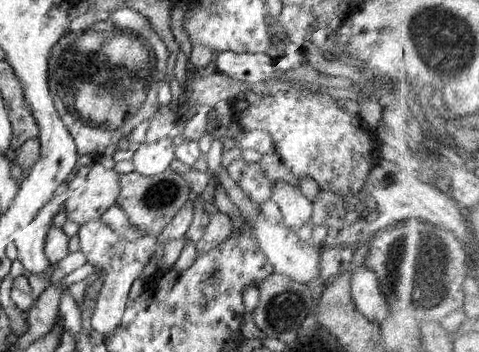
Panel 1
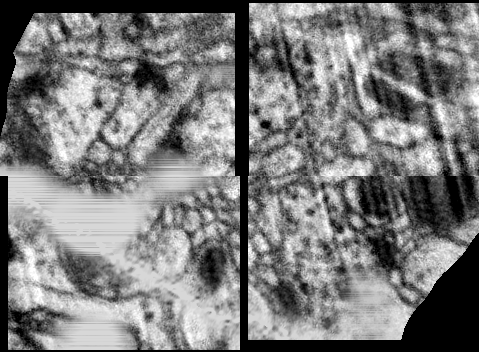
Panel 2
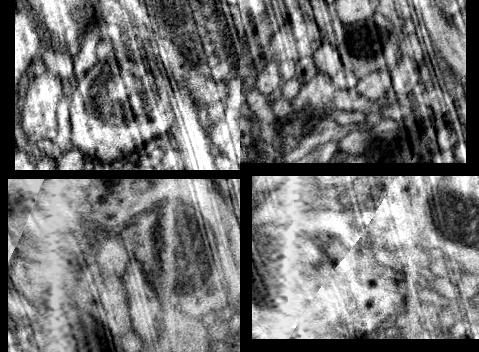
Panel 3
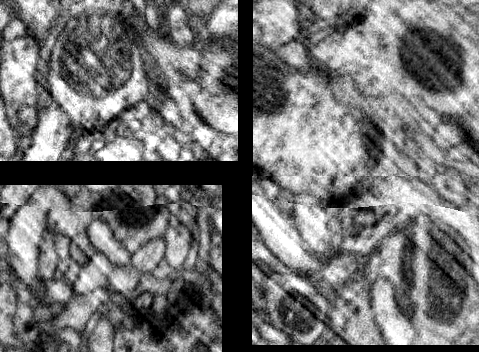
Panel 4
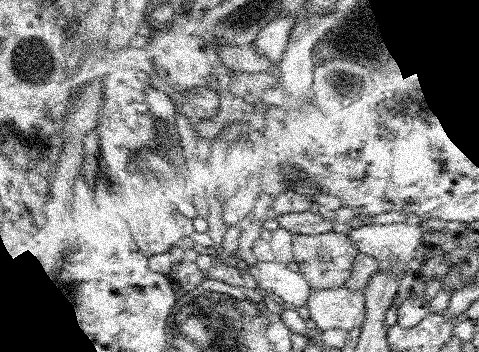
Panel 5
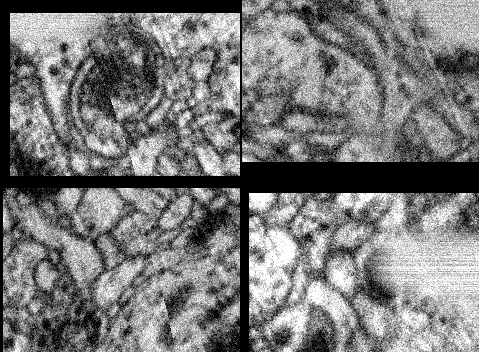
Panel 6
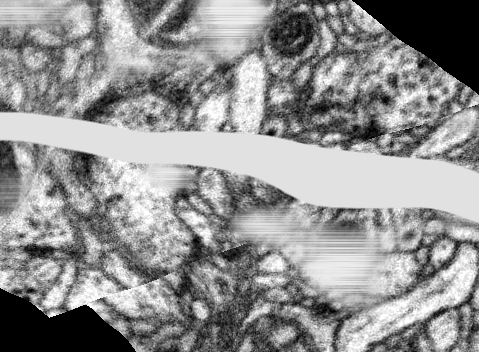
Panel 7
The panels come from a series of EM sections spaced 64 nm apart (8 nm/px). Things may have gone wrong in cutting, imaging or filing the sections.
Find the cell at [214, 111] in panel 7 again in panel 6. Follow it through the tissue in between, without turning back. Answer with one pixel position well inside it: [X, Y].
[254, 197]

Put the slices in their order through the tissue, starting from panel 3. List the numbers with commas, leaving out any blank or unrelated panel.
3, 4, 7, 1, 2, 5, 6

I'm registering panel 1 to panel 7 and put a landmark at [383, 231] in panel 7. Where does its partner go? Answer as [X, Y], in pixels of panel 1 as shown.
[127, 222]

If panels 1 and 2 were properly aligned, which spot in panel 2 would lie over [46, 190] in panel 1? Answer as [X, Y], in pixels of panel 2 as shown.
[169, 333]

